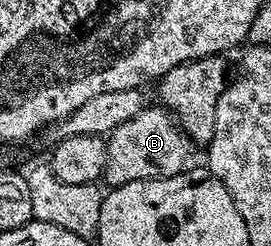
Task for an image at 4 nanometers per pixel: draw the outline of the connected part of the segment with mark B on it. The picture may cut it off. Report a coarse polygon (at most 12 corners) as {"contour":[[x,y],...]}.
{"contour":[[163,108],[107,134],[102,181],[173,177],[190,142]]}

